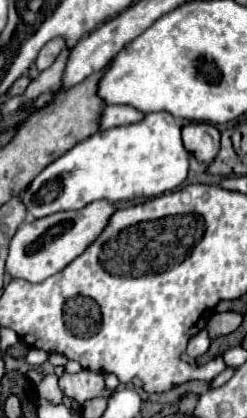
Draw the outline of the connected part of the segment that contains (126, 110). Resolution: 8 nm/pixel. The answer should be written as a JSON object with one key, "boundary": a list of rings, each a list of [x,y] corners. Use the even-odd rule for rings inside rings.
{"boundary":[[[107,105],[101,115],[101,129],[139,123],[143,117],[145,117],[145,113],[131,105]]]}

